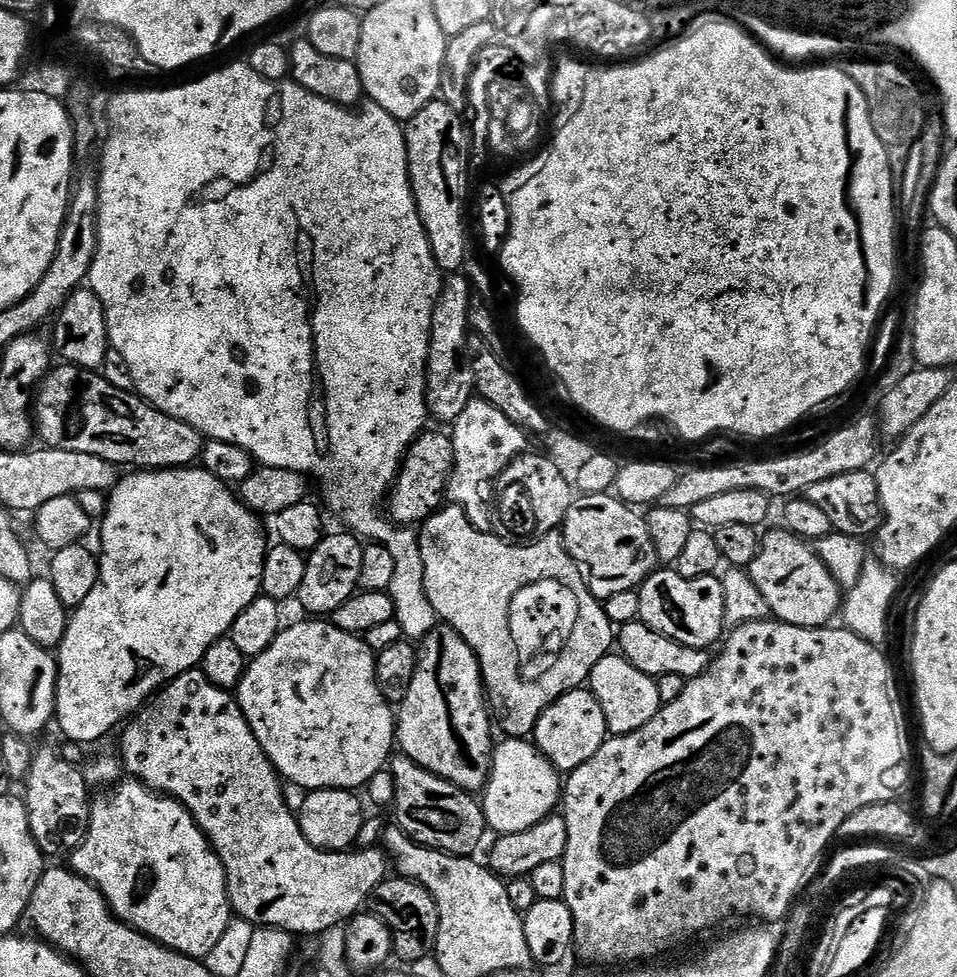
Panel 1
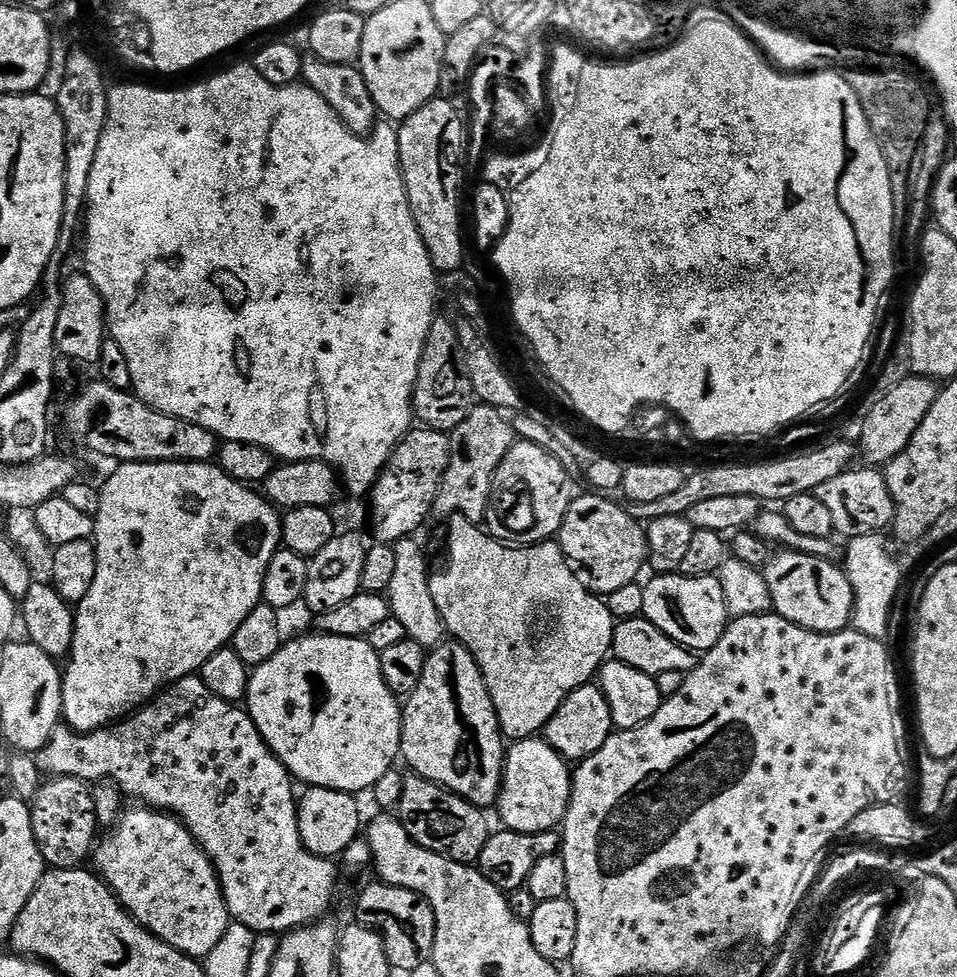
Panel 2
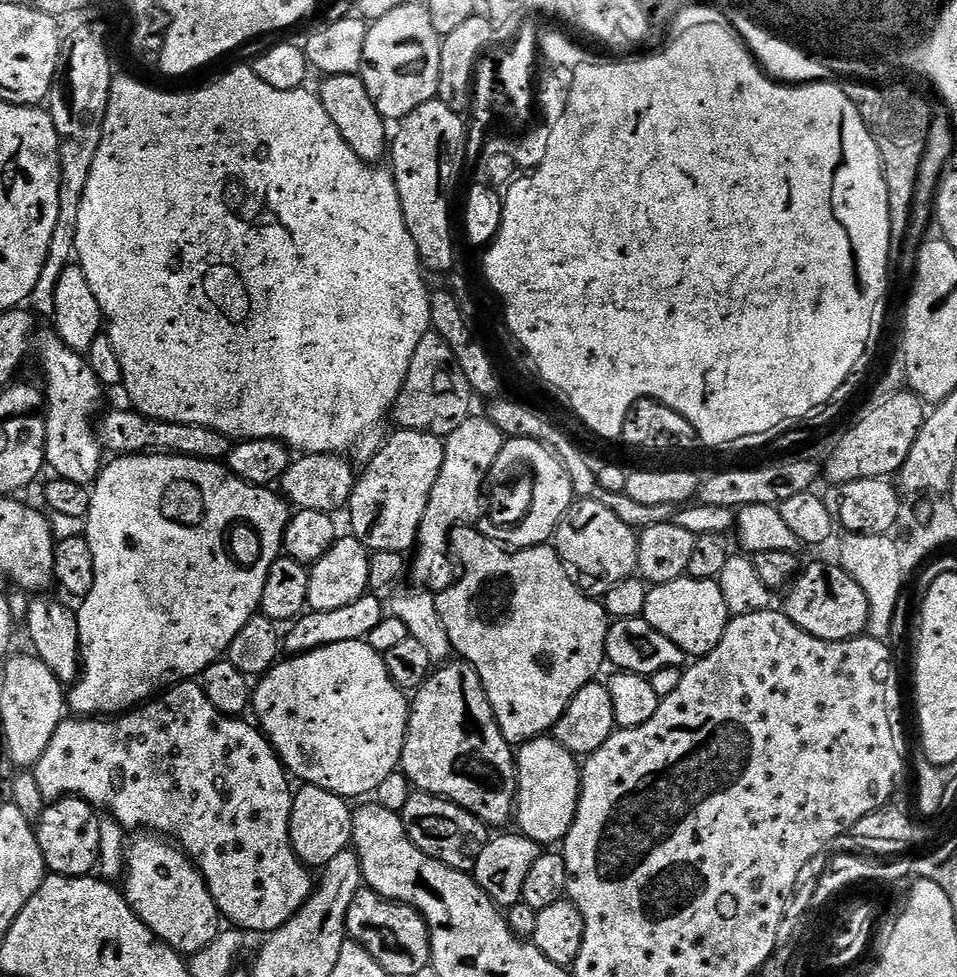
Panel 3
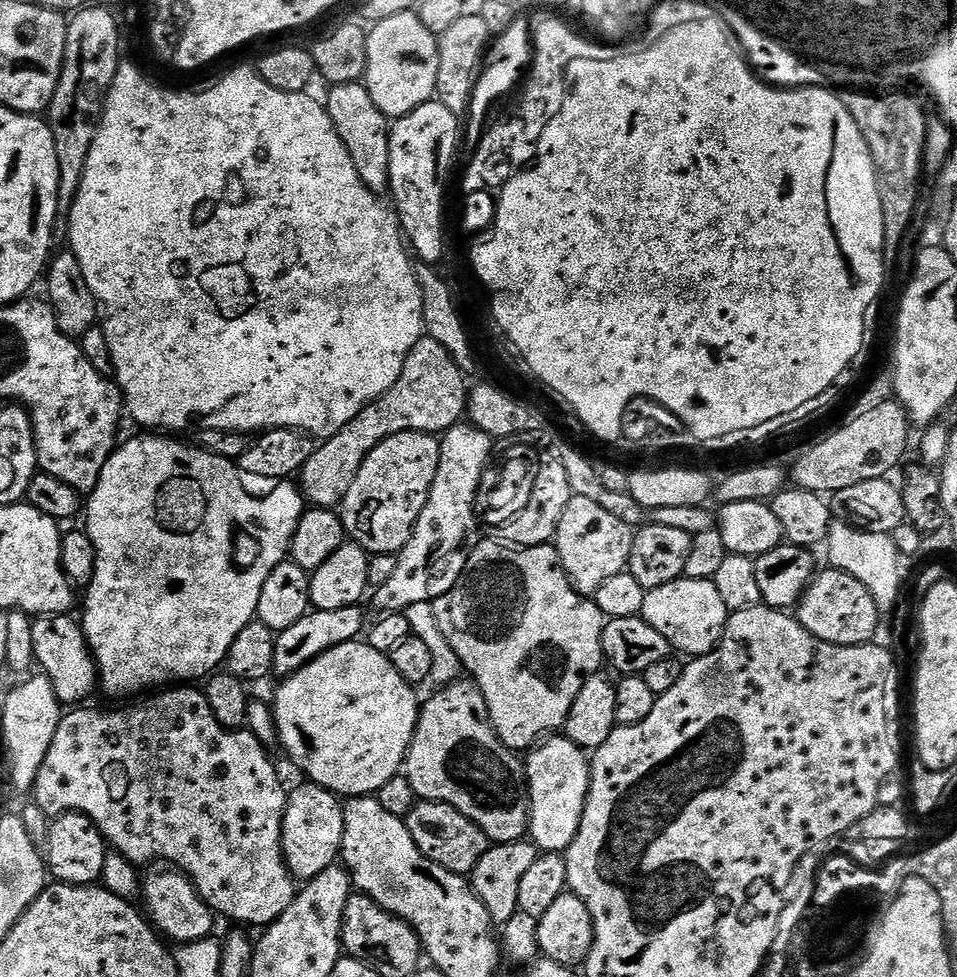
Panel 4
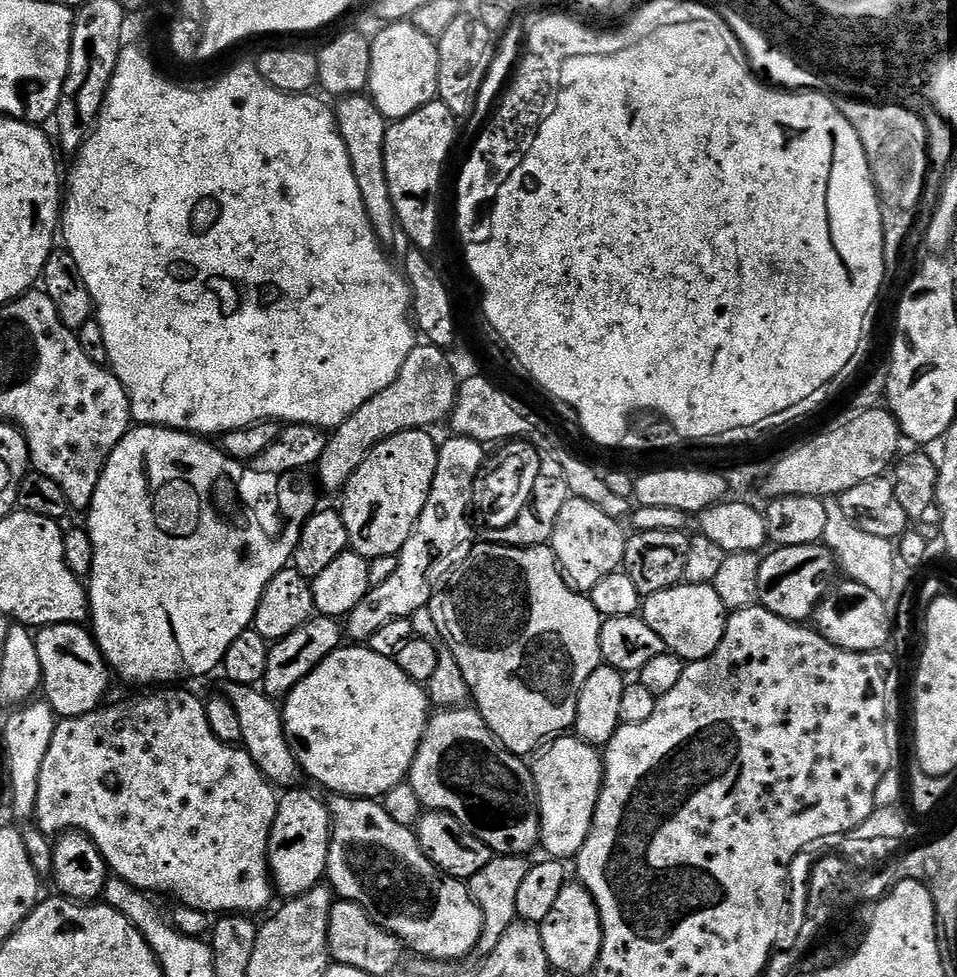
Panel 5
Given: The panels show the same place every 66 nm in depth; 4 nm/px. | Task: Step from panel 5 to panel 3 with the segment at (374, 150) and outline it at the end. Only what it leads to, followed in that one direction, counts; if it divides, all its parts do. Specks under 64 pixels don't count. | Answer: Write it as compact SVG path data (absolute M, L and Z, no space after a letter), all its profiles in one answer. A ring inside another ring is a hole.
M334 74L323 77L319 82L318 95L322 106L326 106L330 122L338 126L338 134L346 138L346 146L370 165L383 161L380 159L383 156L385 159L390 148L390 124L382 114L378 114L378 106L374 106L374 98L370 98L364 79L359 74Z

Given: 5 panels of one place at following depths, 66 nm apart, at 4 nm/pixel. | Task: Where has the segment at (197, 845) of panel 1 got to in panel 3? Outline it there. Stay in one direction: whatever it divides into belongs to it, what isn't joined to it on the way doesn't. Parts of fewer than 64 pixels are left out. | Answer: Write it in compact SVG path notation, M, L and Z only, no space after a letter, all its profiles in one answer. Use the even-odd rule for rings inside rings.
M140 834L136 841L131 841L128 848L128 866L122 877L122 891L128 897L128 903L138 914L140 921L148 927L163 944L169 944L175 952L191 954L210 946L216 935L222 930L222 917L204 876L192 863L184 849L171 839L160 834Z

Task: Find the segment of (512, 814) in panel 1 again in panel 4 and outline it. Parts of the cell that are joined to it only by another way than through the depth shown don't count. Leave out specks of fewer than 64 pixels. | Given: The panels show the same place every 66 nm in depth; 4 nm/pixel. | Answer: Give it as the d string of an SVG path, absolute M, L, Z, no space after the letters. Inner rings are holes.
M556 738L545 739L539 746L533 747L526 756L526 787L532 805L530 840L541 853L564 854L574 842L582 822L592 781L592 765L589 753L585 749L579 748L566 738L552 739Z

